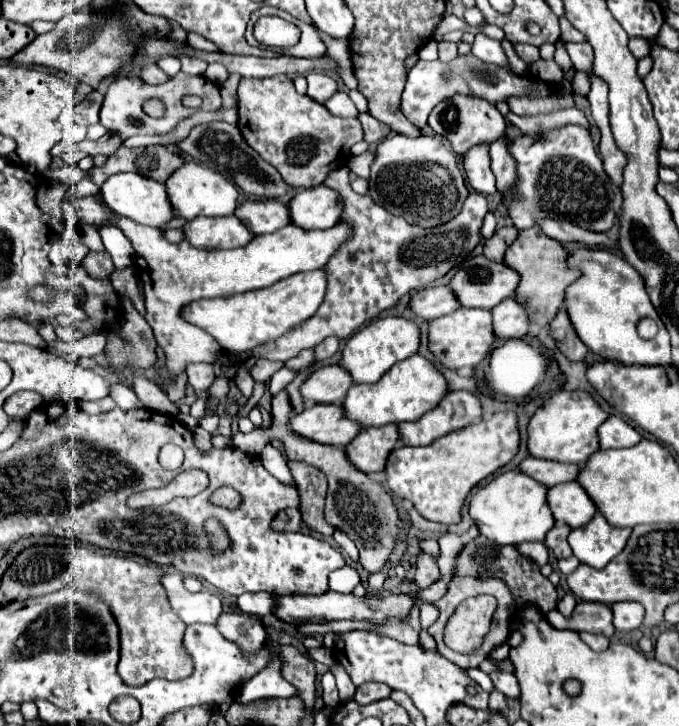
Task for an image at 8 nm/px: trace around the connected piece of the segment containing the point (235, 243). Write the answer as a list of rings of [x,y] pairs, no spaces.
[[[233,214],[225,218],[195,218],[185,224],[183,232],[185,240],[199,248],[241,248],[255,238]]]

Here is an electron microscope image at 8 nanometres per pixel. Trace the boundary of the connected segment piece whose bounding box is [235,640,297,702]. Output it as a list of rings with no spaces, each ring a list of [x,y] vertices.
[[[267,640],[267,646],[273,652],[273,662],[247,682],[235,700],[253,702],[257,698],[293,698],[297,696],[297,690],[281,676],[282,661],[279,656],[279,644],[273,640]]]

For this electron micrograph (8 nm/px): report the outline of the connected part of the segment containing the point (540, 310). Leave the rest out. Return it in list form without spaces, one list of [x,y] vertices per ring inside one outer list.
[[[539,226],[521,230],[517,240],[507,248],[505,262],[521,274],[521,282],[517,288],[517,300],[527,306],[527,314],[533,324],[539,324],[539,326],[549,324],[555,318],[557,310],[563,306],[565,288],[581,276],[579,268],[571,268],[567,264],[567,254],[569,252],[565,250],[565,246],[549,238]]]

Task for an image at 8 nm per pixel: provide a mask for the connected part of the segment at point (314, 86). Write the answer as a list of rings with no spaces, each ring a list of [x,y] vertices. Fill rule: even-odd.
[[[309,72],[307,74],[307,82],[309,82],[309,90],[307,96],[319,98],[317,102],[323,104],[323,100],[327,100],[333,92],[337,92],[337,84],[331,76],[323,74],[323,72]],[[323,98],[323,100],[321,100]]]

